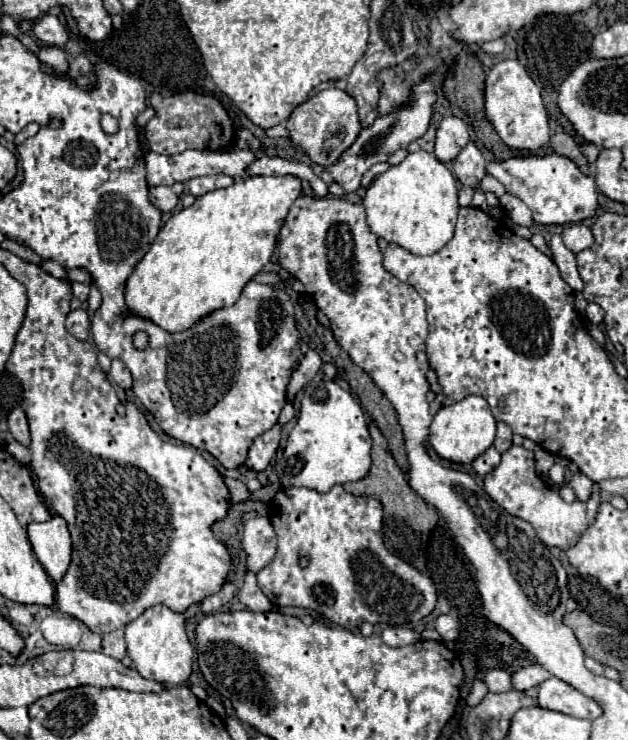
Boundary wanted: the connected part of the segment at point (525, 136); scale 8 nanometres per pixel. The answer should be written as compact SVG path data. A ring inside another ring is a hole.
M502 60L486 74L486 116L494 124L504 144L518 150L538 150L550 142L548 112L540 98L540 88L534 84L526 68L518 60Z

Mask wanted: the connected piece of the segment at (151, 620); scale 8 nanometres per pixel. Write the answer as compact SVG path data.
M158 604L148 608L136 620L132 620L124 628L124 634L126 634L124 638L128 646L128 656L132 658L136 670L144 678L156 680L160 684L182 684L192 674L194 648L186 636L184 614L176 614L168 606Z

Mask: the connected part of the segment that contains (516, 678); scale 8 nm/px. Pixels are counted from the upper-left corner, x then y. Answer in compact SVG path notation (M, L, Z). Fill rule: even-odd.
M532 664L532 666L526 666L522 670L518 670L514 676L512 676L512 684L516 690L528 690L528 688L534 688L534 686L540 686L544 680L548 680L552 674L548 670L544 670L542 666L538 664Z

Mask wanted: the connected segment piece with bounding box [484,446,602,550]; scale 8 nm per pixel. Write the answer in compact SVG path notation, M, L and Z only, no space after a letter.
M512 446L510 450L506 450L502 454L502 462L498 464L498 468L494 468L494 472L490 472L484 478L484 488L490 494L490 498L496 504L500 504L508 514L530 522L534 526L534 530L538 532L538 538L546 546L556 546L560 550L568 550L570 546L574 546L582 538L582 534L594 524L594 518L598 514L598 506L602 502L600 486L594 484L588 500L584 500L584 502L576 500L572 504L566 504L560 498L558 490L552 488L550 484L546 484L536 474L534 452L530 452L522 446Z

